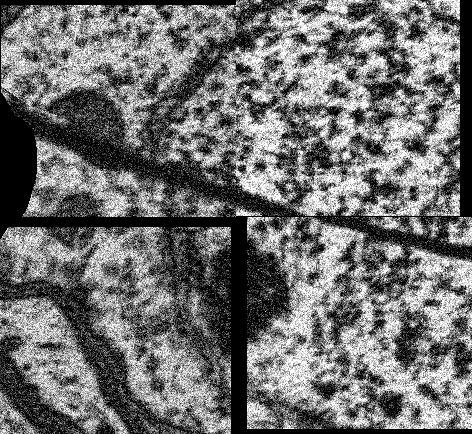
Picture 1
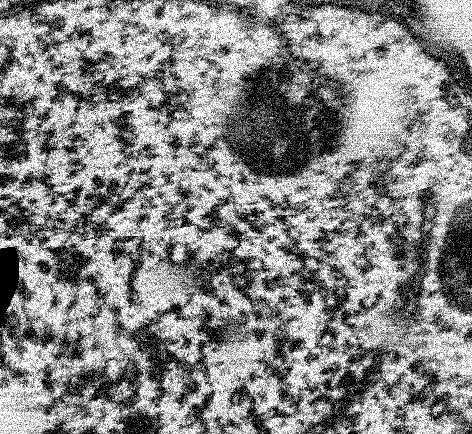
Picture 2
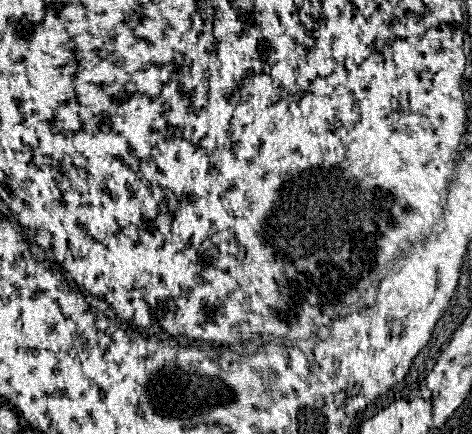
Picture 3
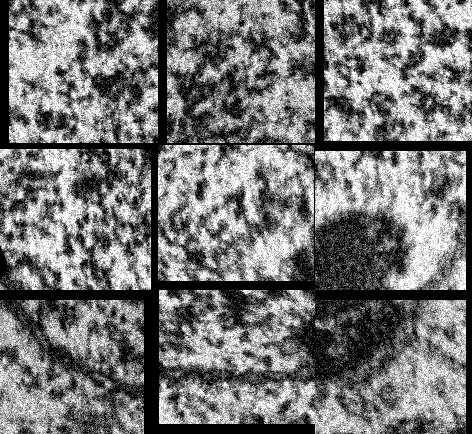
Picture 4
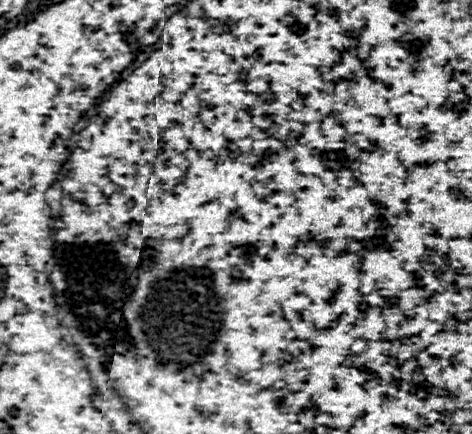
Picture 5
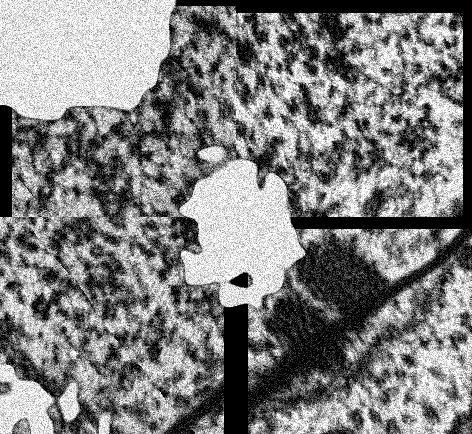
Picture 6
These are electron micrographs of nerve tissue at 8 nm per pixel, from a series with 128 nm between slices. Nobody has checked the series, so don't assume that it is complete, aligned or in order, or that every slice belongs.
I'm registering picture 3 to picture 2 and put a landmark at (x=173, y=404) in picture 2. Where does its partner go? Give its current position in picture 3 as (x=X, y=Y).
(x=38, y=58)

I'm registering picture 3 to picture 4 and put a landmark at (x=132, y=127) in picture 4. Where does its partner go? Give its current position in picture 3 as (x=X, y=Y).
(x=108, y=85)

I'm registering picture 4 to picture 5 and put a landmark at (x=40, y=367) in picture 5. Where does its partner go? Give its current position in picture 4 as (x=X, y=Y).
(x=429, y=396)

